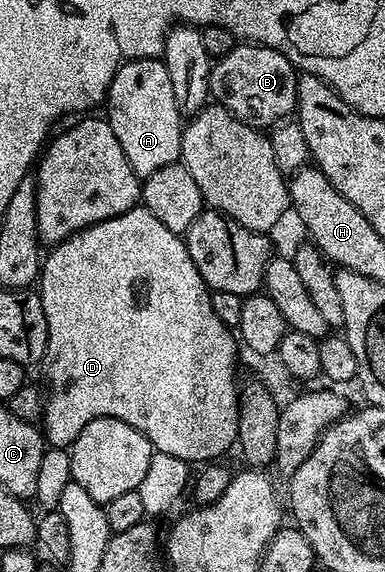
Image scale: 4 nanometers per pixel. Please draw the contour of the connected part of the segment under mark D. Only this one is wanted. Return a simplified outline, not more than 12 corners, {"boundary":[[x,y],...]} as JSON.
{"boundary":[[137,207],[47,250],[42,436],[220,459],[233,330]]}

